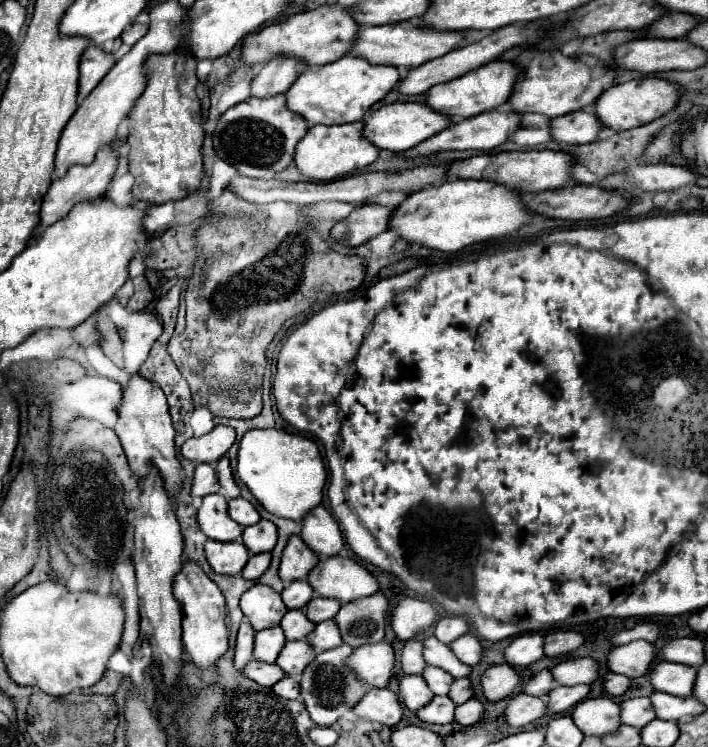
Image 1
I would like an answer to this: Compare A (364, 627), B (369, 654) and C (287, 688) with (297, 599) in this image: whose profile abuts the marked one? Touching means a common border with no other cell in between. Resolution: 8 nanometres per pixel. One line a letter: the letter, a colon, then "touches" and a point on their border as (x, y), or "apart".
A: apart
B: apart
C: apart

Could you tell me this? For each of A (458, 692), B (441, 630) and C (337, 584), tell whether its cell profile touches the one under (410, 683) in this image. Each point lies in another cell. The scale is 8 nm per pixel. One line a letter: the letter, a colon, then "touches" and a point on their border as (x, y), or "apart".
A: apart
B: apart
C: apart

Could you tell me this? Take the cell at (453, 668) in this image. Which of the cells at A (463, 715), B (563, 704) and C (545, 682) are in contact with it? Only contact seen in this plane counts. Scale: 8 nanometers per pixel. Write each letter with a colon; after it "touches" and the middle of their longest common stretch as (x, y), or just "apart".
A: apart
B: apart
C: apart

